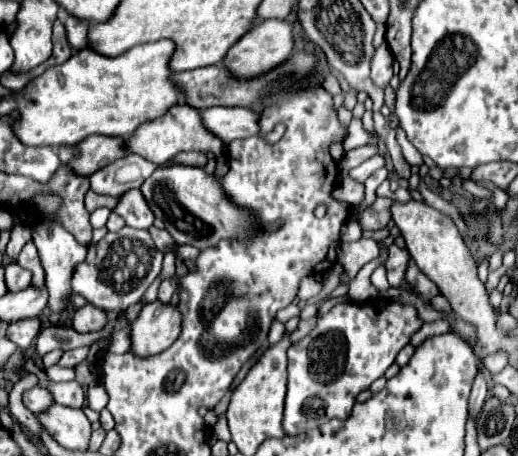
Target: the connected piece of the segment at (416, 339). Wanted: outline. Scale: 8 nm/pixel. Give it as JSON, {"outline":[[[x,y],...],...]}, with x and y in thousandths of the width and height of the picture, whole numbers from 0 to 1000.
{"outline":[[[844,697],[844,702],[836,702],[836,706],[820,706],[817,715],[813,715],[813,724],[793,741],[793,754],[797,759],[809,759],[817,746],[824,746],[828,737],[847,737],[847,732],[855,732],[855,728],[867,728],[867,711],[859,706],[859,702],[851,702],[851,697]]]}

